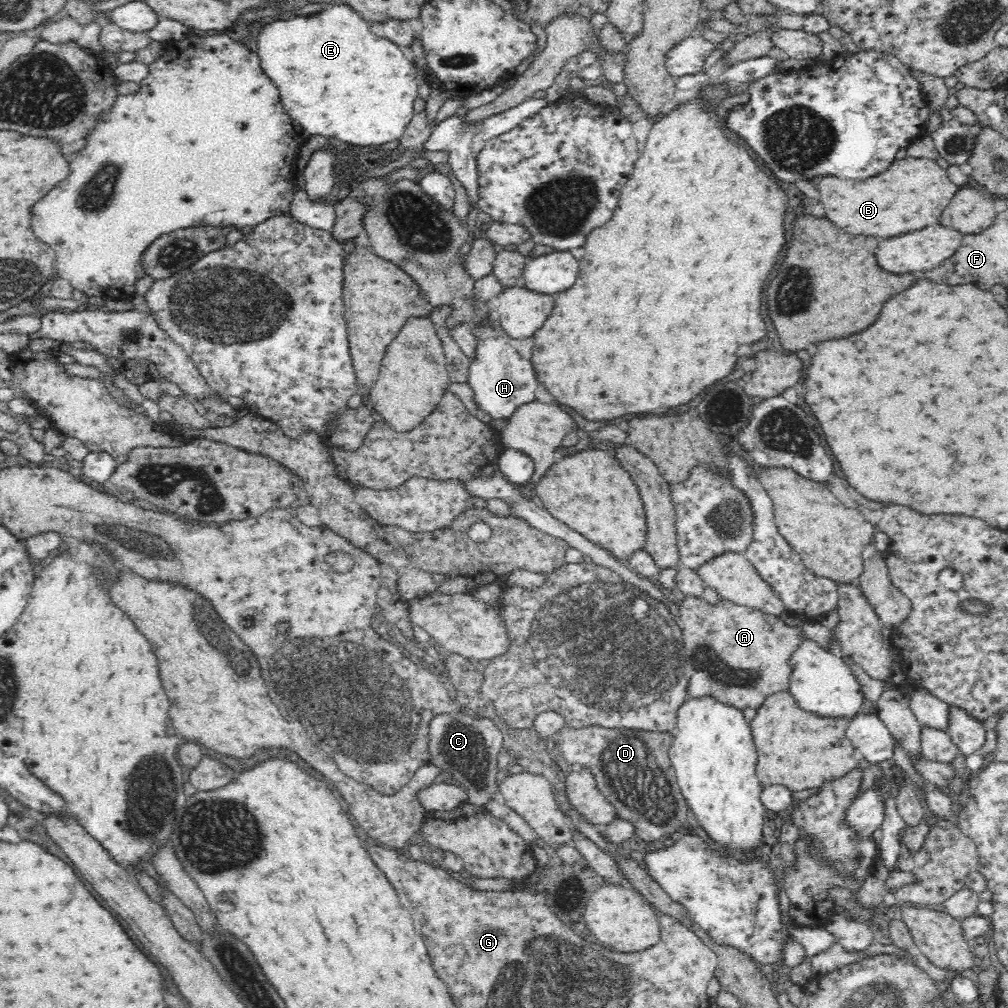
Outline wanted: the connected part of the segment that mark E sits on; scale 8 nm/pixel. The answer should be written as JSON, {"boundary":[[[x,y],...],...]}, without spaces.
{"boundary":[[[332,6],[312,16],[264,23],[254,40],[261,67],[278,89],[286,113],[302,124],[307,136],[320,135],[341,143],[377,147],[398,140],[414,116],[418,85],[412,62],[400,62],[402,50],[386,37],[374,36],[352,6]]]}

